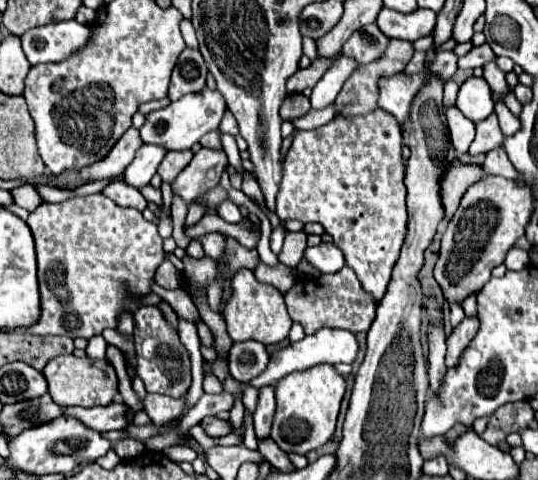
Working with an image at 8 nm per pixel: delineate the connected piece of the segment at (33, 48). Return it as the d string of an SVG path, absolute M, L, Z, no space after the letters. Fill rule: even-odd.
M77 20L57 22L53 26L41 26L21 36L23 50L31 64L63 62L91 40L91 26L83 26Z

